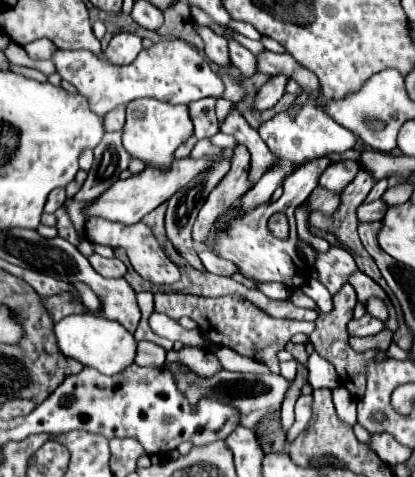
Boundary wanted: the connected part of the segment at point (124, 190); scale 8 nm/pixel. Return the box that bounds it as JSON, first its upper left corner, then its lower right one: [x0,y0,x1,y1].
[84,158,212,224]

